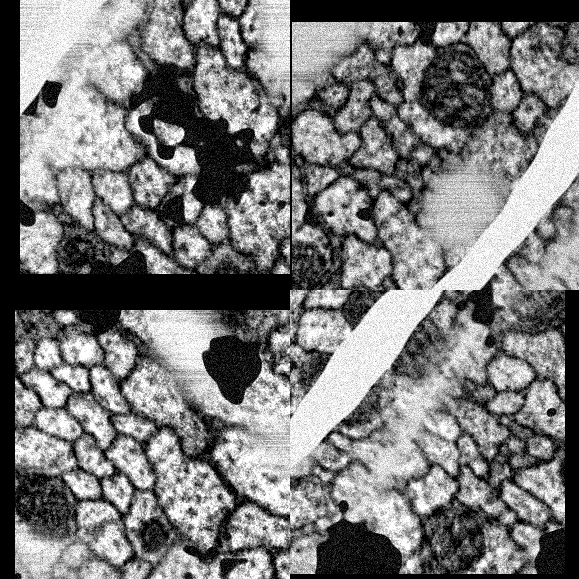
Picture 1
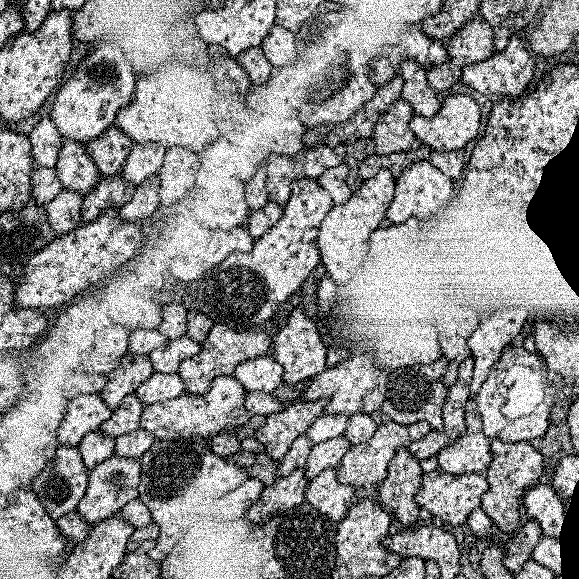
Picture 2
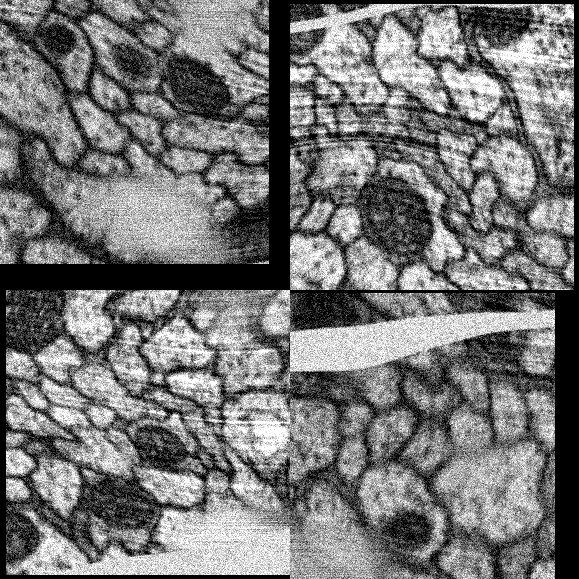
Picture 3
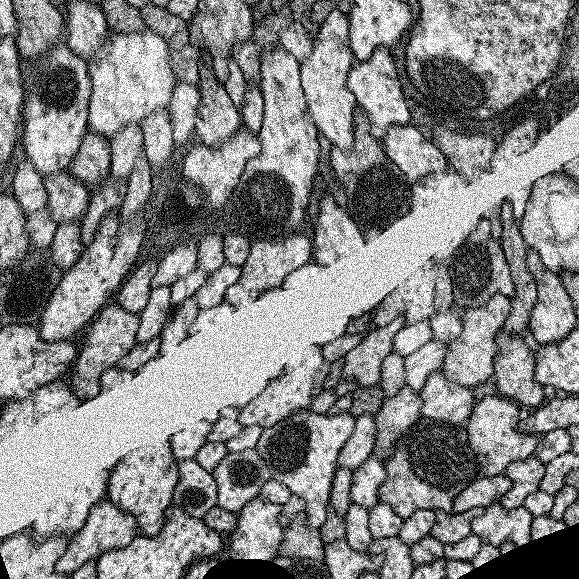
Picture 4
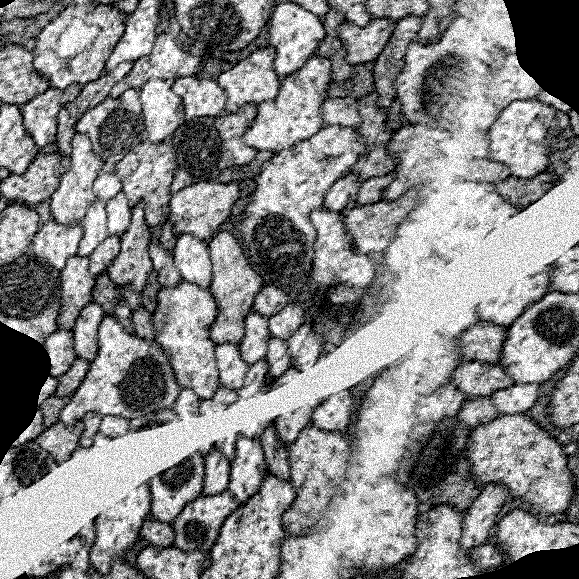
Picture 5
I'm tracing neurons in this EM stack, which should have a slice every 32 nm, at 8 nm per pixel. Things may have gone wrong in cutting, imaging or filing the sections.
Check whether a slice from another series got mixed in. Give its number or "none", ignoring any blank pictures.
none

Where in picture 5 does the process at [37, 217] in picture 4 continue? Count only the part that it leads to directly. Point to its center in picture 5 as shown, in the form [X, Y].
[475, 412]

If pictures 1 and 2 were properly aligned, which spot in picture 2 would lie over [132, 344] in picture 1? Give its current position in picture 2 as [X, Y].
[108, 289]

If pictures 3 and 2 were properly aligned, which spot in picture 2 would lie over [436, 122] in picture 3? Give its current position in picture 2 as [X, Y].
[378, 161]

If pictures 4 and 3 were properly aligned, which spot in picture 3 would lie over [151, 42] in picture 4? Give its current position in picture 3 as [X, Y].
[532, 521]

